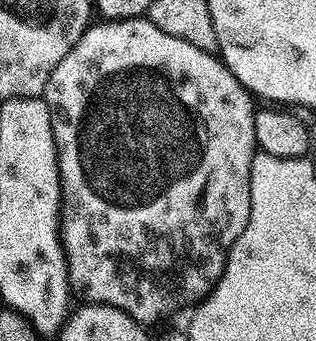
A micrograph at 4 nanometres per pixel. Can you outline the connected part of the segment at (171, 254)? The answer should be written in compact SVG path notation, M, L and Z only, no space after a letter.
M149 17L102 20L99 23L99 26L87 26L68 56L64 56L60 64L56 64L44 95L44 101L50 107L54 143L58 146L58 167L62 176L64 219L60 224L60 233L66 247L71 291L77 297L79 294L87 303L120 308L138 322L151 324L150 322L180 309L181 306L189 307L205 299L222 275L222 269L226 267L226 258L232 244L248 224L250 173L256 153L255 99L240 84L240 80L236 80L236 76L221 57L209 50L196 48L196 44L188 44L188 40L180 40L176 36L168 36L168 32L160 32L160 28L156 28Z

